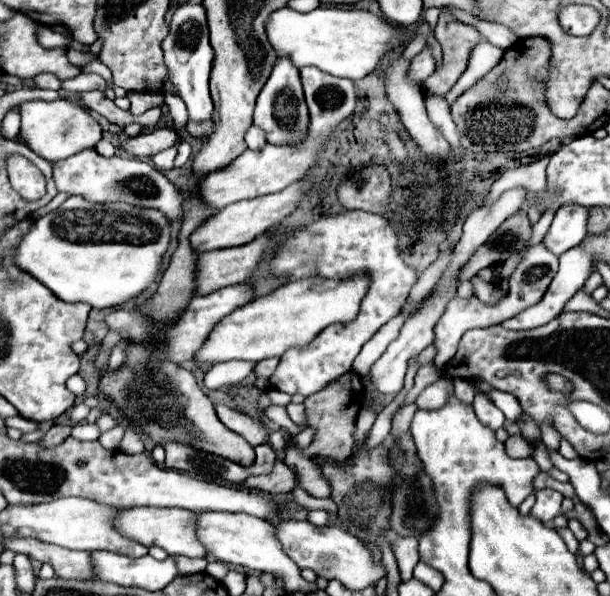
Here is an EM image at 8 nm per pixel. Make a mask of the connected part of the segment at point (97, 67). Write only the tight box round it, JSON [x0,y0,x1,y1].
[81,61,112,81]

